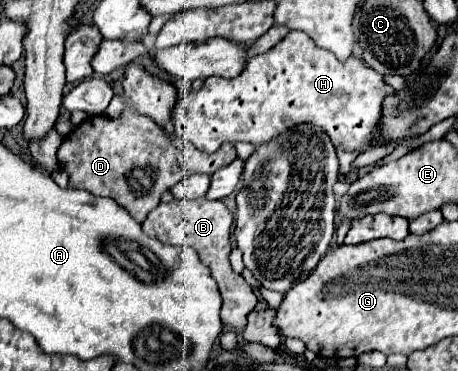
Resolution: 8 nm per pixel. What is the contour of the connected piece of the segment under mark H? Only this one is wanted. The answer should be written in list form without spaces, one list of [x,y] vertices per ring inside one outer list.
[[[290,31],[270,51],[250,57],[238,77],[210,77],[198,93],[190,93],[180,99],[176,105],[174,125],[176,135],[186,137],[190,143],[194,143],[200,151],[206,153],[218,151],[224,143],[238,141],[246,141],[254,147],[260,147],[270,139],[276,139],[286,131],[292,131],[294,127],[306,123],[322,127],[330,135],[334,147],[364,153],[372,147],[382,145],[382,141],[378,141],[378,137],[382,135],[382,103],[392,93],[394,89],[384,81],[384,75],[372,69],[370,65],[362,63],[362,59],[350,57],[346,63],[342,63],[332,51],[318,47],[304,31]]]

